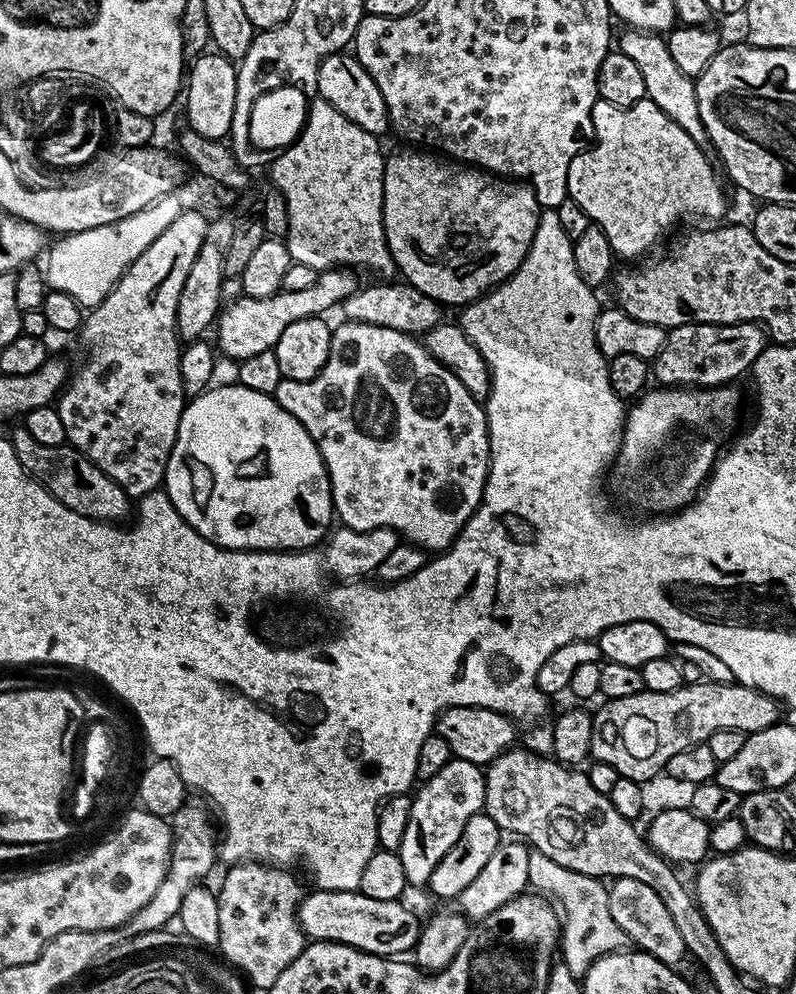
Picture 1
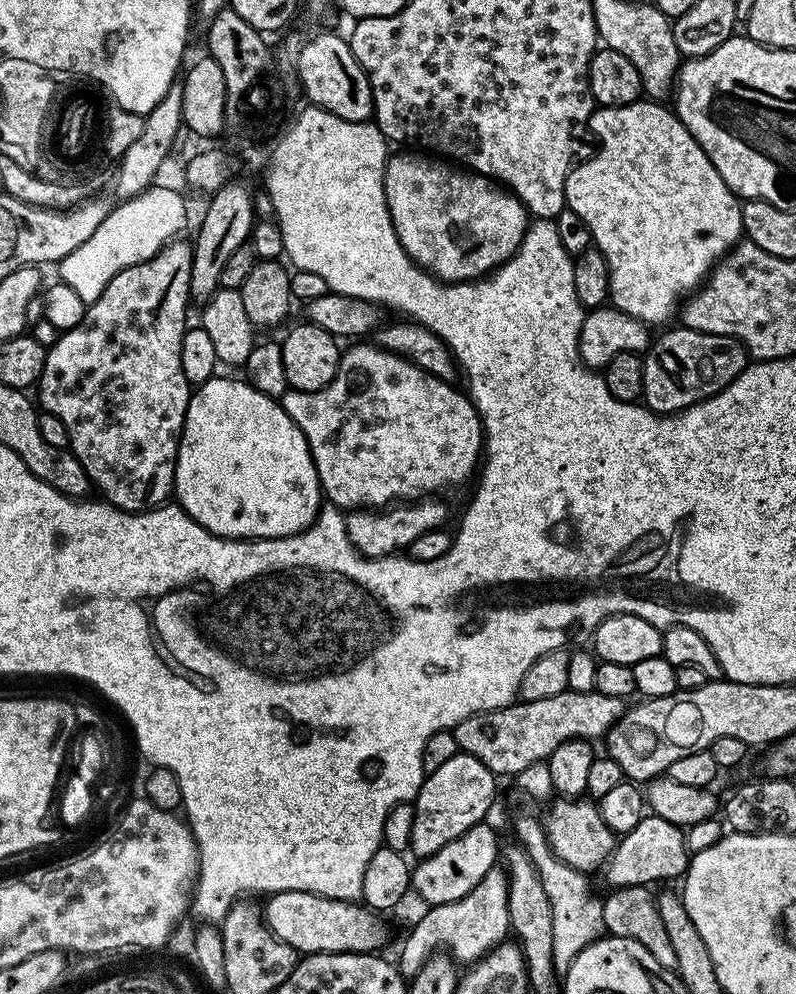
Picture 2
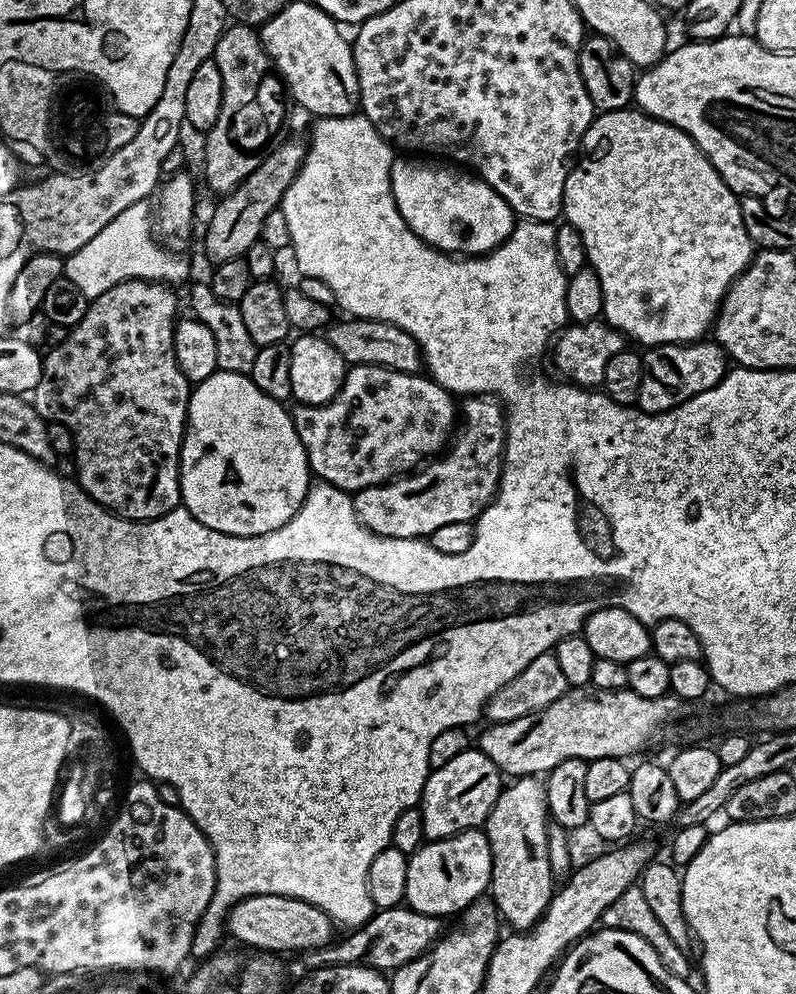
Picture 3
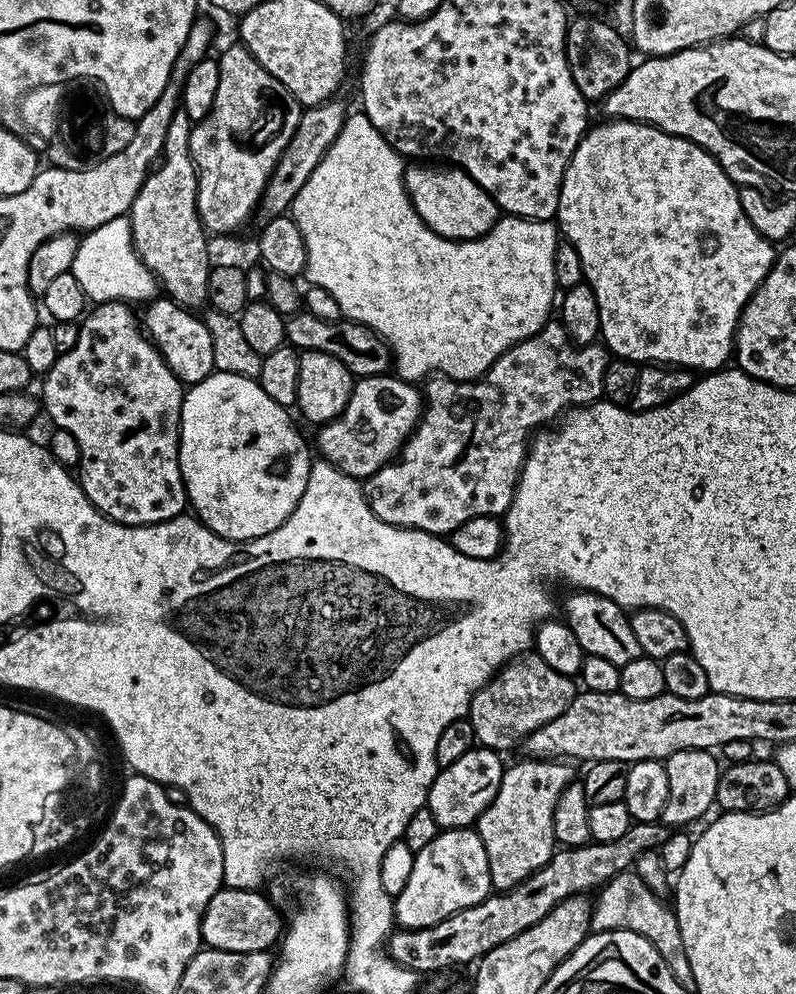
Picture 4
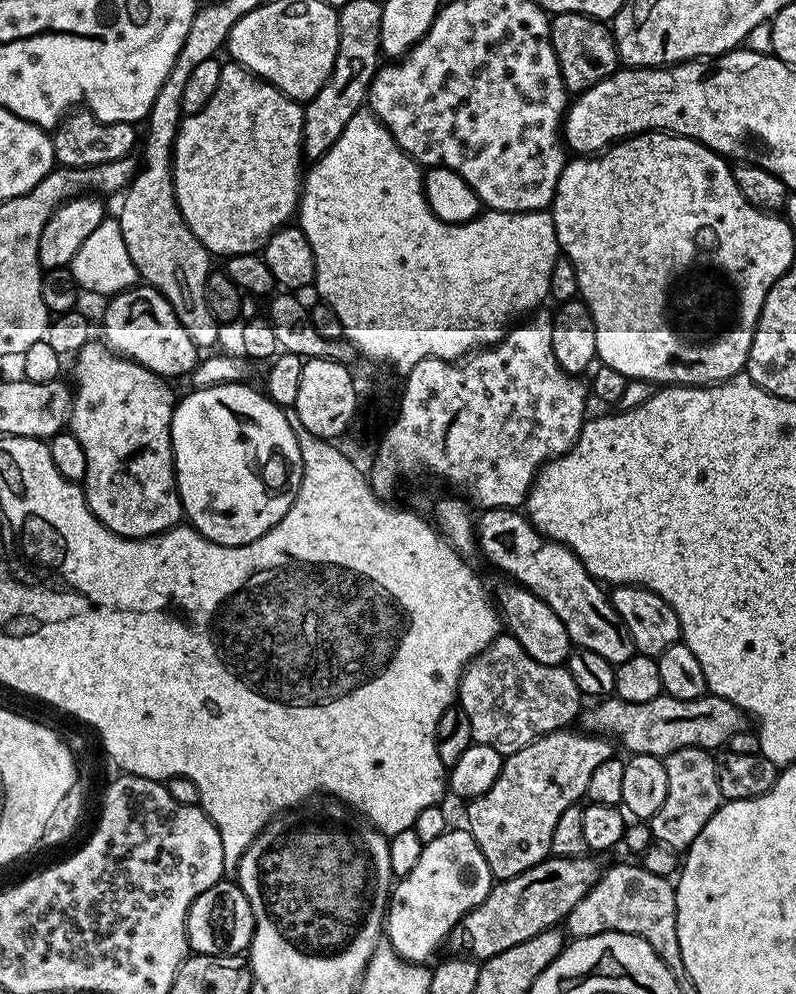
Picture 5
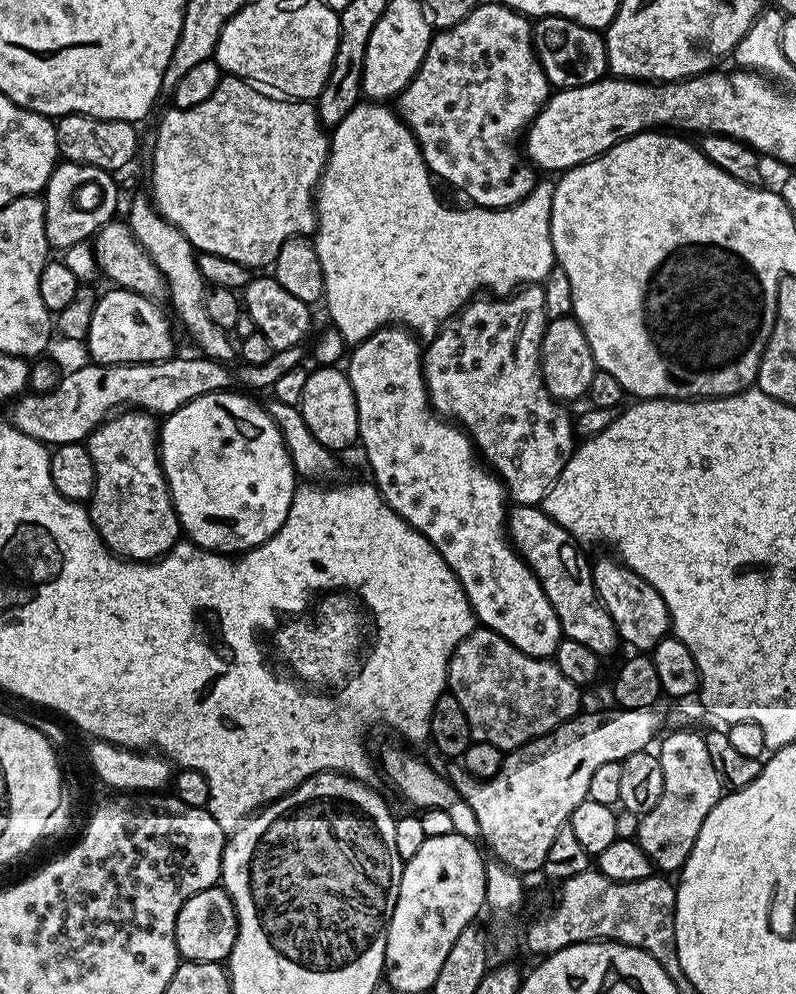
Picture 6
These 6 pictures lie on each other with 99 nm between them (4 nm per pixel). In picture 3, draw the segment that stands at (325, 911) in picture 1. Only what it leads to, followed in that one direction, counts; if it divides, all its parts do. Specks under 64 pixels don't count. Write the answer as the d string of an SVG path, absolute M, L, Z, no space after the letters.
M274 894L247 896L245 900L238 901L234 907L228 910L226 921L226 932L229 937L233 936L234 939L249 944L252 950L277 954L293 954L306 951L307 948L321 948L324 945L330 945L334 940L332 928L334 929L334 921L318 906L305 900L295 900L293 896L275 896Z

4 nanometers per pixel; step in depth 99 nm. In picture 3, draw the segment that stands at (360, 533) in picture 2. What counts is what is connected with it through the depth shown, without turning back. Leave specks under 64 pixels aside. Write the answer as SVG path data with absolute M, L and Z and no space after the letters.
M470 396L458 412L458 431L450 447L439 458L432 458L423 466L389 480L386 484L370 486L352 496L356 517L374 533L386 538L418 540L428 538L442 526L454 522L472 522L486 510L500 490L500 471L504 465L504 426L506 412L499 400L490 396Z

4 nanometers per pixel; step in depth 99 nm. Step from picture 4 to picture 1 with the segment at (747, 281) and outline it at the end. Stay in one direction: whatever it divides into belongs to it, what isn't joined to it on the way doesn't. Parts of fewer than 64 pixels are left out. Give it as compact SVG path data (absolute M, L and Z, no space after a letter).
M645 98L629 108L619 108L618 106L610 106L610 102L597 99L596 105L592 108L592 121L596 131L594 143L578 153L570 162L568 199L578 202L578 206L582 206L582 210L586 210L589 221L597 224L602 230L602 234L606 234L606 238L610 238L610 246L621 261L632 262L645 254L651 253L655 249L652 247L667 234L668 227L671 224L678 223L679 220L688 220L691 216L705 216L708 219L705 221L708 222L720 222L725 219L724 211L727 210L728 204L724 201L724 192L720 189L720 180L716 177L716 172L712 169L712 164L708 161L707 154L704 153L705 149L701 145L696 144L694 138L690 138L690 134L686 134L686 130L682 130L682 126L678 126L678 122L666 118L666 114L662 114L662 110L658 110L658 106L654 106L652 100Z

